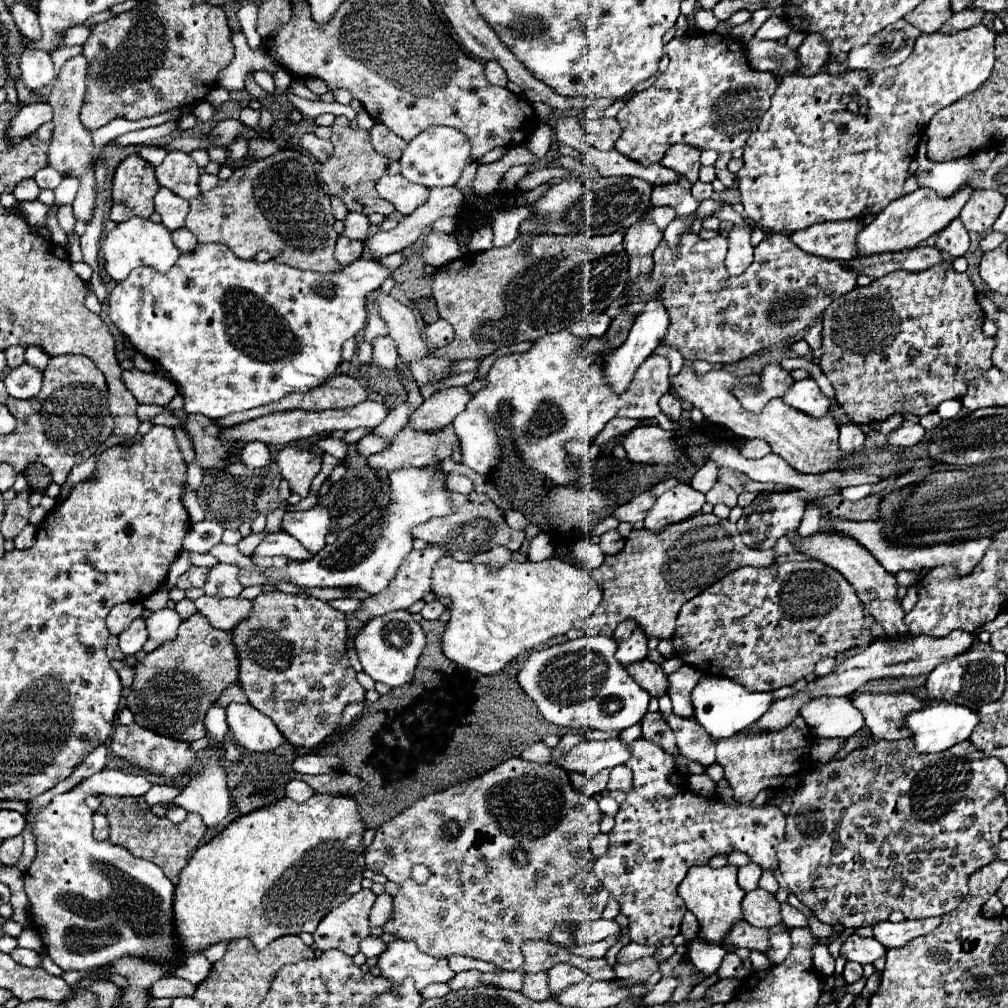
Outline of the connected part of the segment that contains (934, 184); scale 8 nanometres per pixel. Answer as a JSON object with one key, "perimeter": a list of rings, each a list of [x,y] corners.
{"perimeter":[[[978,151],[970,157],[942,161],[942,163],[924,159],[924,171],[914,173],[914,177],[920,183],[920,187],[930,187],[940,195],[950,197],[962,185],[968,183],[968,175],[972,175],[974,169],[984,171],[994,157],[996,151]]]}

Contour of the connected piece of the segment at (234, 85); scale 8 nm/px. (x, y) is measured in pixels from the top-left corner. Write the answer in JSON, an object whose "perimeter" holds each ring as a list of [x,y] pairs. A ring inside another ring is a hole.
{"perimeter":[[[230,31],[230,41],[234,45],[234,57],[226,65],[226,69],[218,75],[220,87],[224,87],[226,91],[242,91],[246,75],[258,69],[264,69],[274,75],[274,71],[278,69],[278,63],[264,49],[258,49],[258,51],[250,49],[244,33]]]}

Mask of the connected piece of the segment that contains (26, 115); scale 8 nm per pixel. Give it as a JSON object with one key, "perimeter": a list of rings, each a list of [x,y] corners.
{"perimeter":[[[34,103],[34,105],[22,105],[16,117],[10,119],[6,129],[6,141],[8,145],[16,145],[22,139],[28,139],[40,125],[48,123],[52,119],[52,107],[50,103]]]}

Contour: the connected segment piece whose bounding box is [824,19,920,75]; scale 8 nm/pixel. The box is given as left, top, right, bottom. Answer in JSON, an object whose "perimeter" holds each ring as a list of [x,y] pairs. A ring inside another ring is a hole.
{"perimeter":[[[900,19],[898,23],[874,35],[866,45],[854,47],[846,61],[826,61],[824,71],[830,75],[842,75],[846,71],[876,73],[886,67],[896,67],[908,59],[918,35],[920,31],[914,25]]]}

